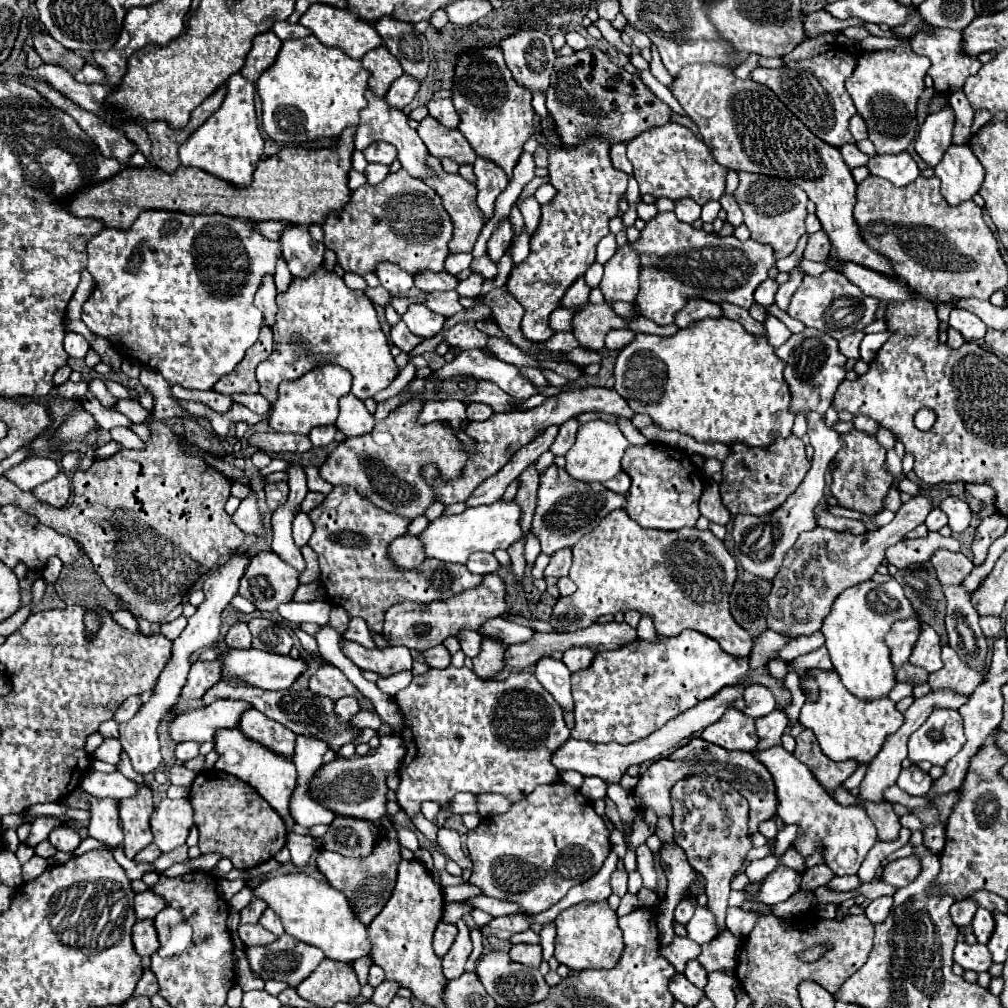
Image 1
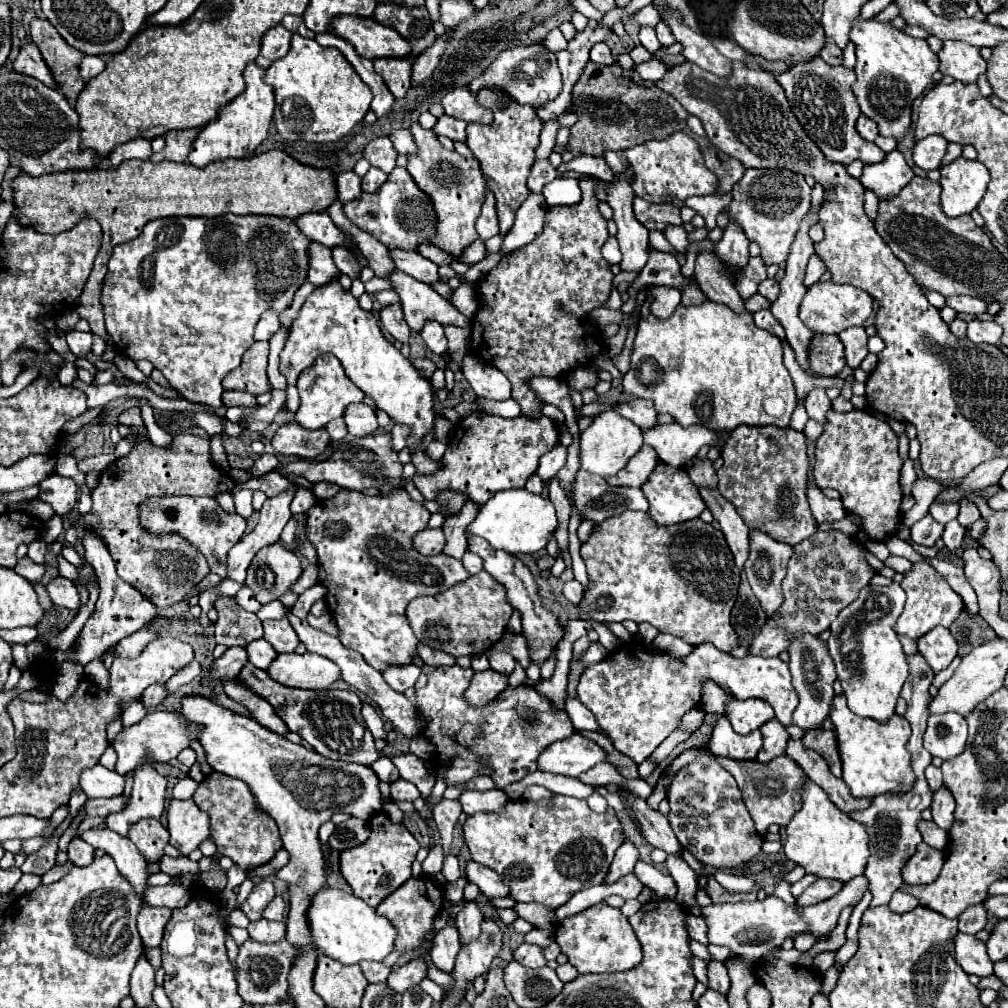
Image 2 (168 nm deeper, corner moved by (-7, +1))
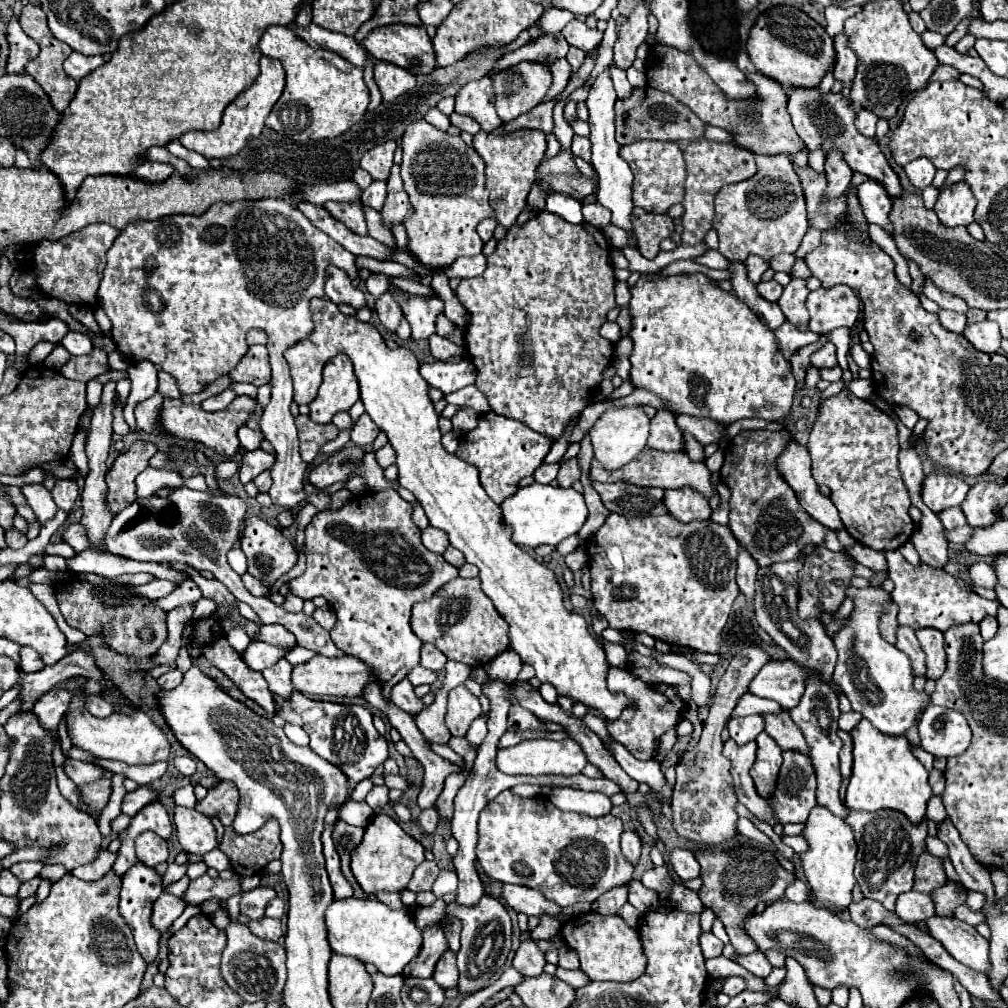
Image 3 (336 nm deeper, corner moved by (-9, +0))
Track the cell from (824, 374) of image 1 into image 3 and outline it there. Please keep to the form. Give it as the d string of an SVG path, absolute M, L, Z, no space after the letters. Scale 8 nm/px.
M826 343L822 345L818 351L814 351L810 355L810 363L818 369L824 369L824 367L834 367L838 361L836 361L836 347L832 343Z

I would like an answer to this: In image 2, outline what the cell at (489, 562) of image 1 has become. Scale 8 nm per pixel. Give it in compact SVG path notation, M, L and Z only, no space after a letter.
M470 550L464 554L462 562L464 562L464 568L466 568L470 574L476 574L476 572L480 572L480 570L484 568L484 560L478 558L478 556L476 556L474 552L470 552Z

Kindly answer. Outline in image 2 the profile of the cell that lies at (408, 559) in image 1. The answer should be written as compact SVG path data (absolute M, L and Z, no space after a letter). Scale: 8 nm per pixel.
M424 528L414 536L414 550L422 556L440 554L444 544L446 544L446 538L444 538L444 532L440 528L436 528L436 530Z

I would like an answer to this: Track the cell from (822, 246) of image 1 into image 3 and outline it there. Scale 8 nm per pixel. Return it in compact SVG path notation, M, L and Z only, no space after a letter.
M792 279L790 285L784 287L782 297L778 299L778 305L786 317L788 323L792 323L794 327L804 327L808 325L808 311L806 311L806 297L808 297L808 289L806 289L806 281L804 279Z

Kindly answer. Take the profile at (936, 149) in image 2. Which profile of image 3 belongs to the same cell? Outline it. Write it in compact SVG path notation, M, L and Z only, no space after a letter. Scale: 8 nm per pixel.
M920 157L920 159L912 161L912 163L908 163L908 165L904 167L904 173L906 173L908 181L910 181L916 189L924 189L924 187L928 187L928 185L932 183L936 169L934 169L934 165L932 165L930 161L924 161L924 157Z

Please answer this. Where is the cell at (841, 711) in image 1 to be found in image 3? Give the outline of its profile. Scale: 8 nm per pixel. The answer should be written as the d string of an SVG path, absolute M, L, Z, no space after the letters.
M862 719L852 731L854 739L854 767L846 789L846 805L852 811L880 811L892 809L904 813L912 825L918 825L926 817L926 805L932 797L928 785L928 771L912 755L906 737L882 735L870 721Z

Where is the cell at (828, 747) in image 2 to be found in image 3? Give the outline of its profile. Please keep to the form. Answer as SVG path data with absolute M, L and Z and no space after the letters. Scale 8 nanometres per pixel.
M838 731L838 737L842 739L842 751L840 751L840 771L844 779L850 779L852 773L852 737L846 731Z

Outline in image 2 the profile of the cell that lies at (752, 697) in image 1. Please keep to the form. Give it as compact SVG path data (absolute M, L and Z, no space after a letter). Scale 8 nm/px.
M732 700L726 704L726 716L738 734L748 734L774 718L774 710L766 700Z

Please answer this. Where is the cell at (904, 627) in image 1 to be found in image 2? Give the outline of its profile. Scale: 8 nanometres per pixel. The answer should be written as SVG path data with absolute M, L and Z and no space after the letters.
M918 562L912 566L912 570L908 570L904 574L904 580L900 582L900 586L904 588L908 600L906 600L906 606L904 606L904 612L900 614L894 630L898 634L904 634L912 640L918 640L922 638L928 630L932 630L934 626L942 624L942 626L950 626L956 616L960 614L960 610L964 608L962 604L962 598L946 584L946 580L926 562Z

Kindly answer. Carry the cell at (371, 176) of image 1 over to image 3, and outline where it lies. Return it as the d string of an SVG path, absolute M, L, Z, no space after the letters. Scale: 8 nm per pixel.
M372 181L368 189L362 191L362 205L372 207L376 211L382 211L384 207L384 199L386 199L386 183L384 181Z

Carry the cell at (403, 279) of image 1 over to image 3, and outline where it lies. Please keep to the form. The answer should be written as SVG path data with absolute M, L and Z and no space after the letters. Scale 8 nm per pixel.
M326 201L324 207L328 209L328 213L332 213L332 217L348 225L348 229L352 229L356 235L366 235L364 207L360 205L360 201Z

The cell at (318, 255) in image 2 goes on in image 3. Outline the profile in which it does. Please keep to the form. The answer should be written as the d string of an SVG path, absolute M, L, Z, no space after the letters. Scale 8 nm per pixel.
M330 265L326 269L326 295L336 305L346 303L346 305L354 307L356 311L368 305L364 293L352 285L352 279L342 269L338 269L334 265Z

